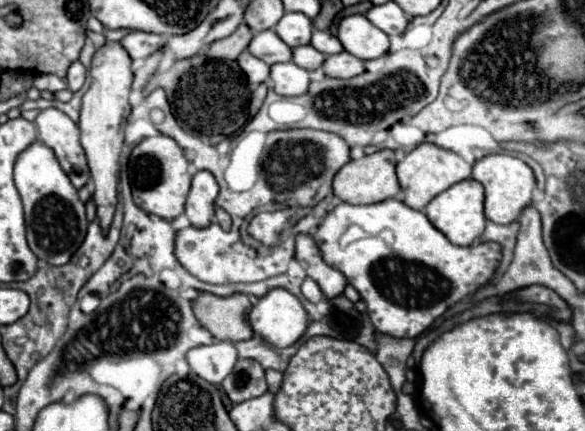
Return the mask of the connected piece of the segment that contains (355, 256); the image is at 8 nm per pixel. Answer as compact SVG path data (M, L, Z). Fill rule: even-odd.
M385 199L373 205L339 203L325 215L313 239L325 263L339 269L359 291L375 329L397 339L419 337L451 305L489 281L501 261L501 247L495 247L495 243L457 247L429 223L425 213L407 207L399 199ZM349 225L359 225L367 229L367 233L389 229L393 233L393 243L389 245L373 235L357 241L357 245L341 249L339 237Z

